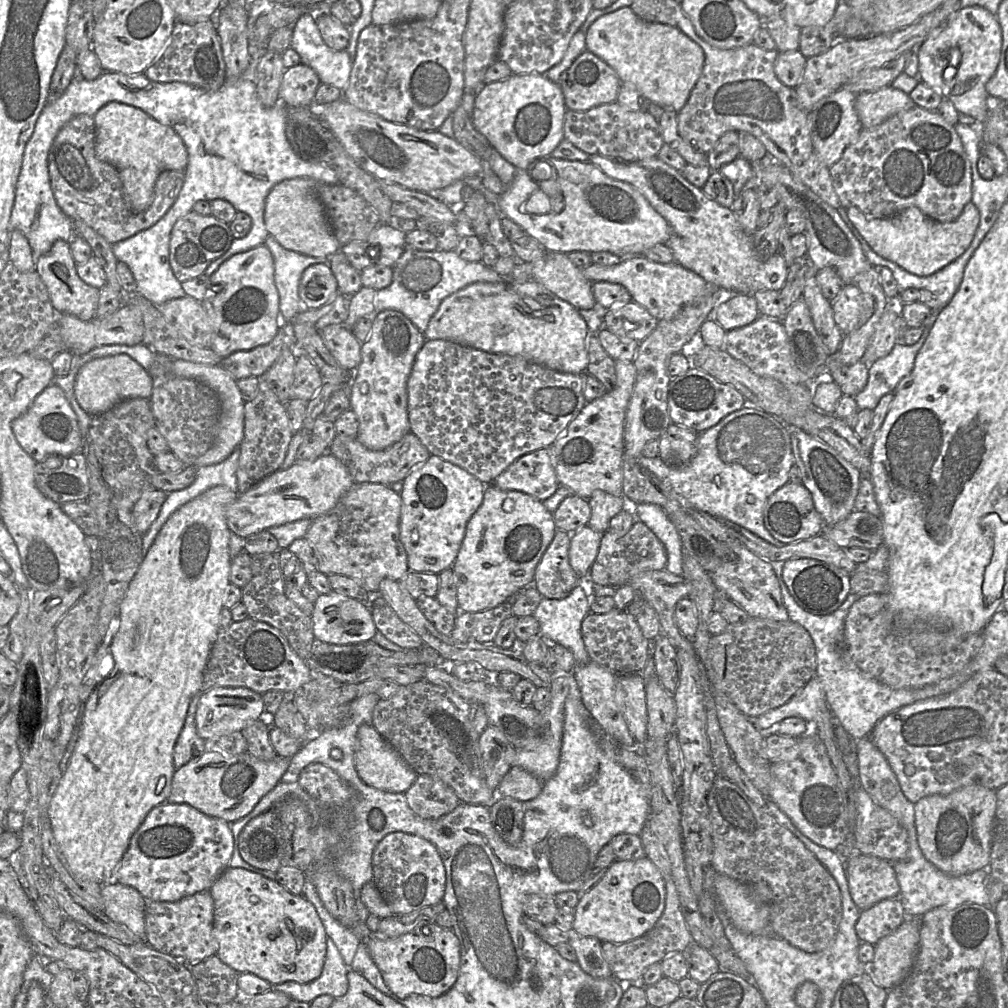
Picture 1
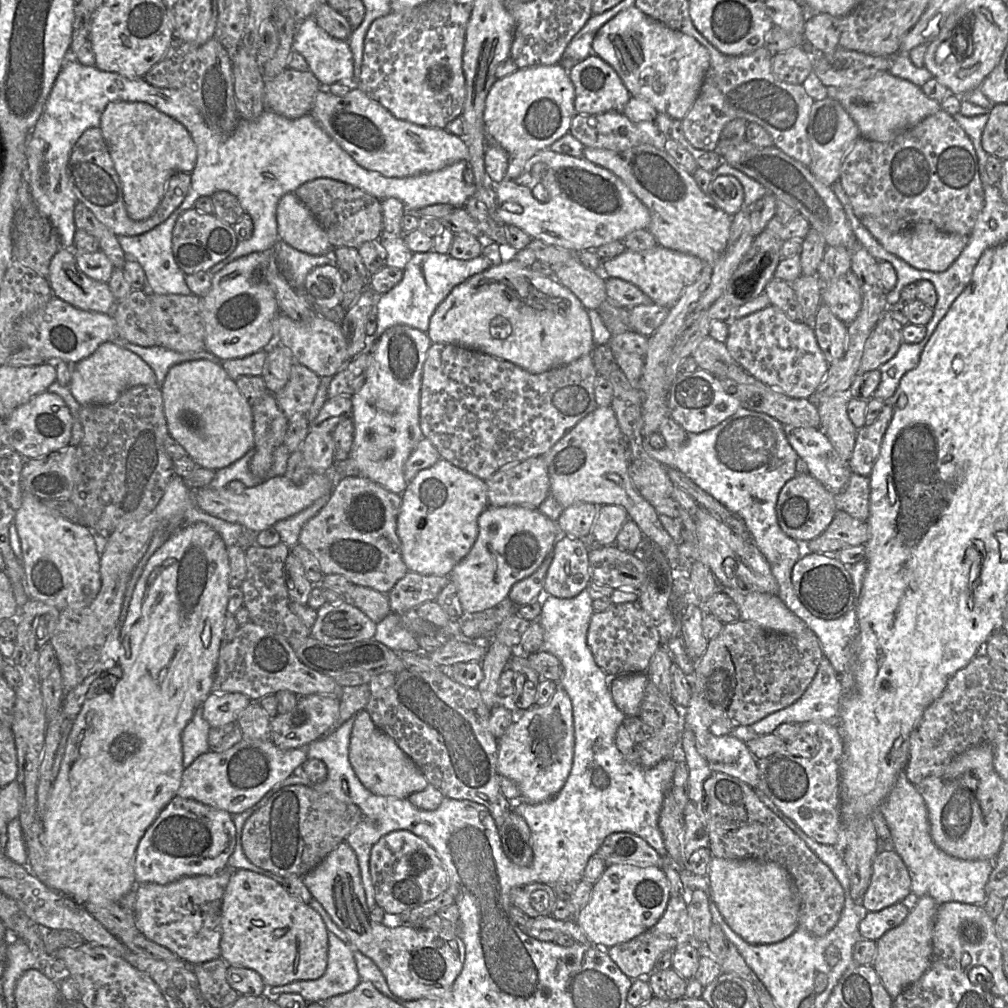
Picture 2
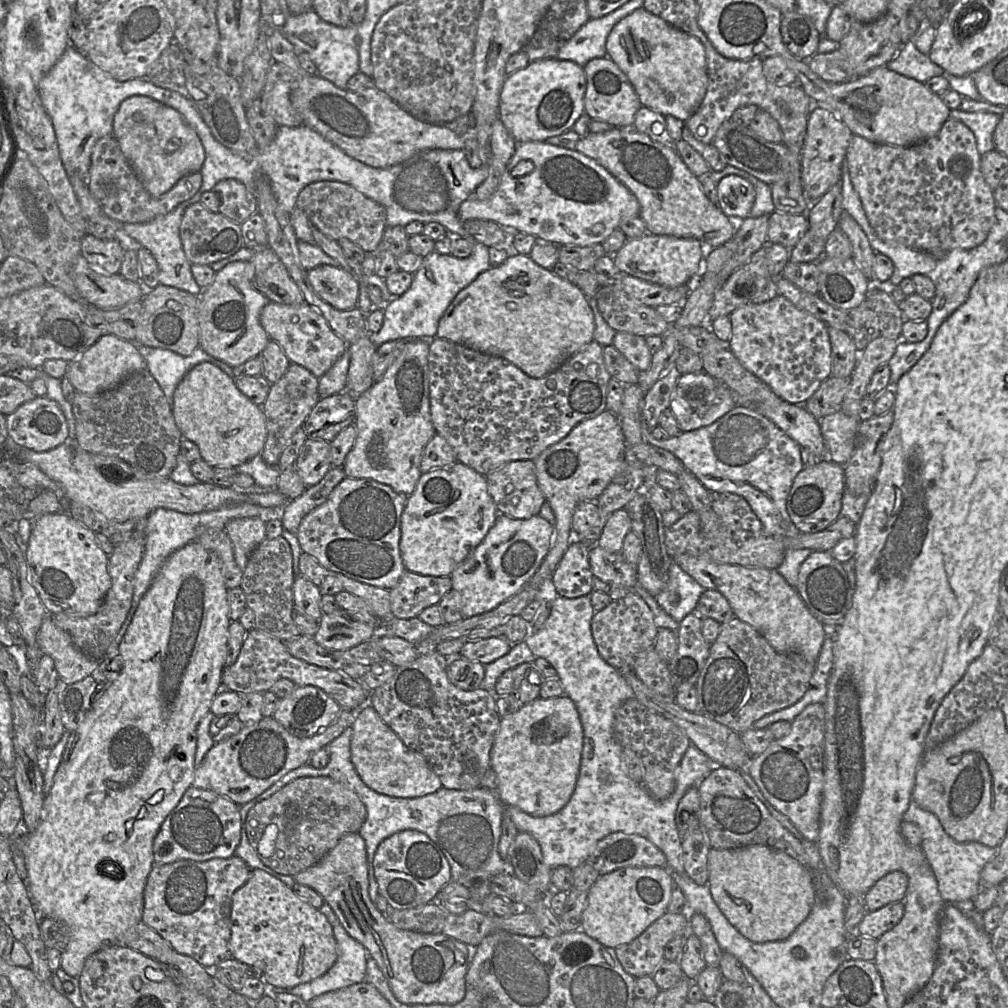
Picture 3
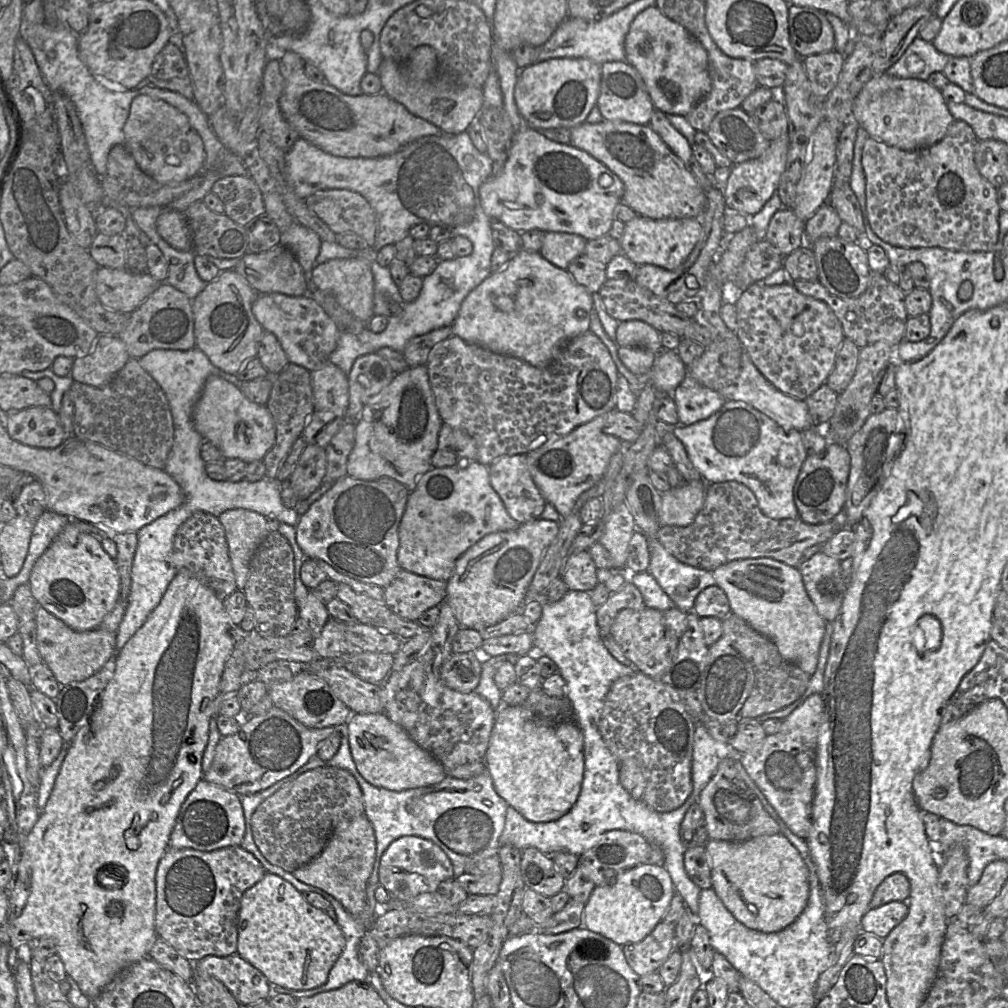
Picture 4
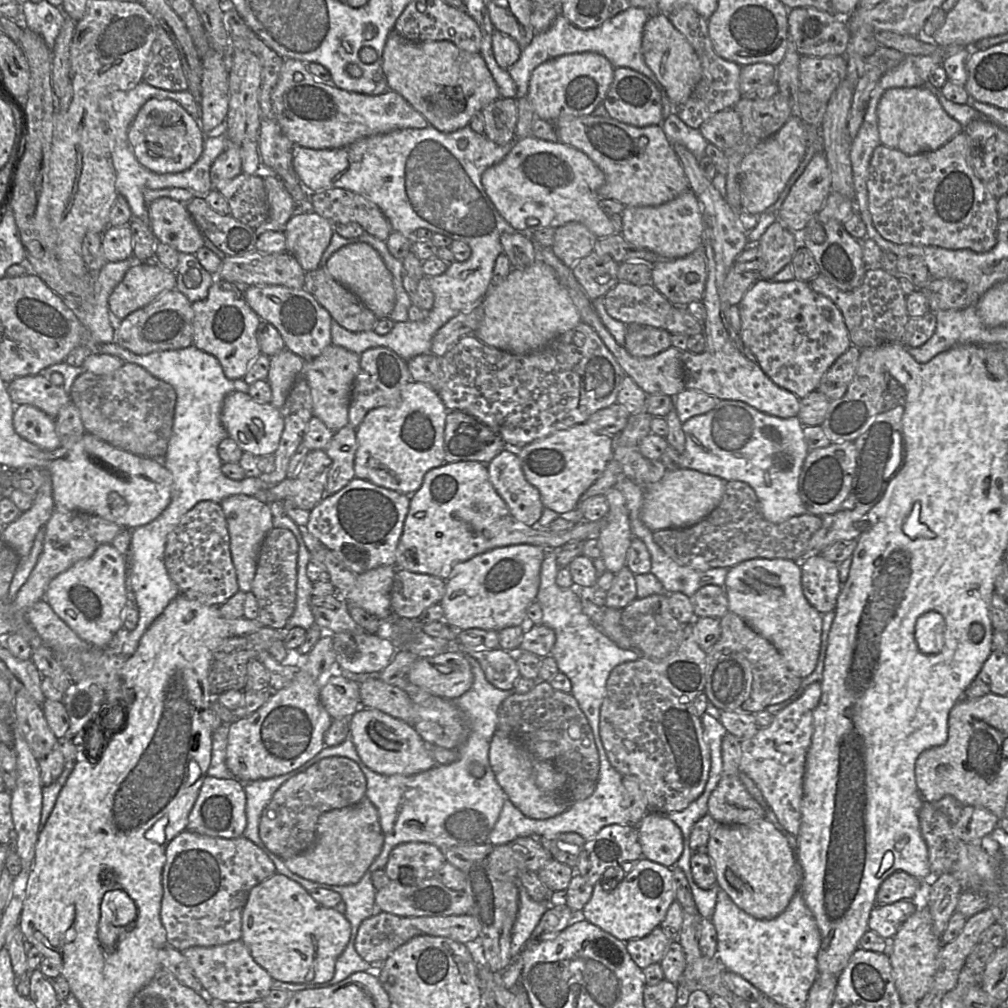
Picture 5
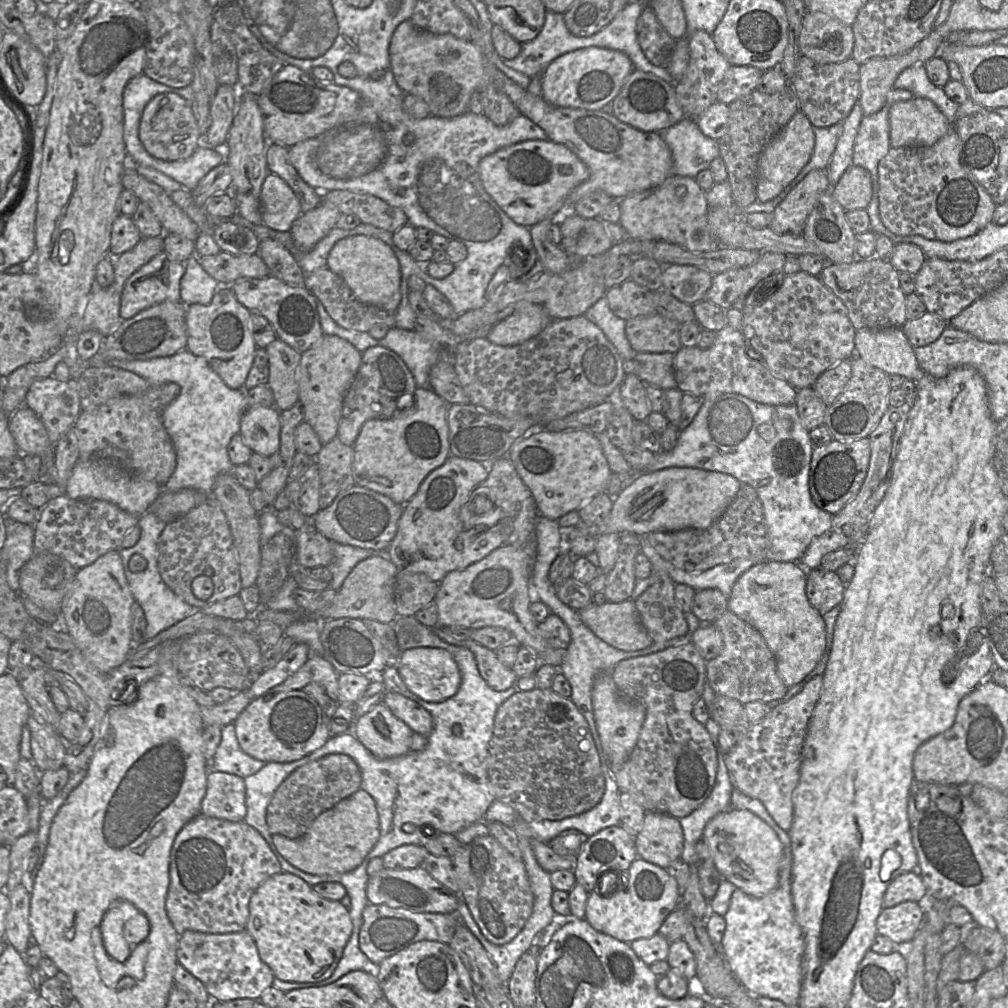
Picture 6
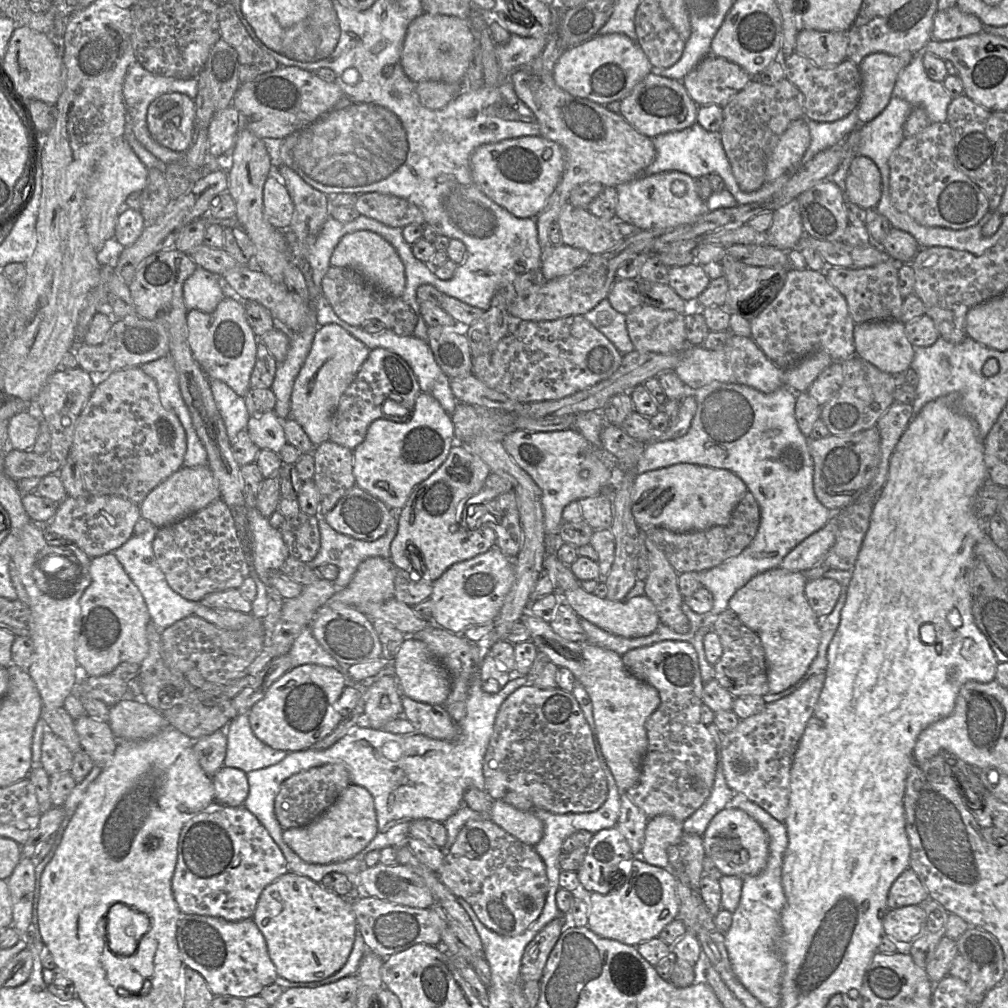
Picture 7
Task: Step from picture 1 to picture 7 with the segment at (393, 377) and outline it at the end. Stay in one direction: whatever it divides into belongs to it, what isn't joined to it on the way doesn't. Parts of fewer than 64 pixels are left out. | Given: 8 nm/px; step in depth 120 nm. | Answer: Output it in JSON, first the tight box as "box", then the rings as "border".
{"box":[353,392,455,511],"border":[[[420,392],[408,422],[377,419],[371,423],[364,441],[353,450],[355,485],[392,511],[400,511],[414,487],[443,464],[455,443],[451,416],[433,396]]]}

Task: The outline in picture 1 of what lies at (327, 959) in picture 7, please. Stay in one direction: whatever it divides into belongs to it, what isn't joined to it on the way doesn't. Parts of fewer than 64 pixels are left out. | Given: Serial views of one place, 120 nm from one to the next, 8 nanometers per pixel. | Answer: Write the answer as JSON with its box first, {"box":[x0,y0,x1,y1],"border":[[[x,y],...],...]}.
{"box":[210,868,327,985],"border":[[[227,868],[210,888],[214,901],[213,934],[218,942],[217,956],[238,973],[252,973],[271,985],[285,982],[309,983],[322,972],[327,934],[314,908],[302,895],[293,895],[275,880],[242,868]]]}

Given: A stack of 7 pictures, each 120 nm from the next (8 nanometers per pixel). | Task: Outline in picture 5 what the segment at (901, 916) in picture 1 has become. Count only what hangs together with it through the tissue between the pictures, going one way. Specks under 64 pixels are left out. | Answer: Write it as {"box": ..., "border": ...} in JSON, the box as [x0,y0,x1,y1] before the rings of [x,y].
{"box":[868,900,916,940],"border":[[[901,900],[889,905],[876,905],[870,913],[868,929],[885,940],[892,940],[899,928],[916,910],[911,900]]]}

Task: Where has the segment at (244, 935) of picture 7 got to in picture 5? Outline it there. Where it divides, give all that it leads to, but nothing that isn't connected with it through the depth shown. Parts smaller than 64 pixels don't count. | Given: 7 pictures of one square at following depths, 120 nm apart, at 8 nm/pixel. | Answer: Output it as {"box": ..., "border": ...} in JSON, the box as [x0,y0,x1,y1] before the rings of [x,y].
{"box":[181,939,272,1005],"border":[[[241,939],[211,947],[194,946],[181,952],[187,958],[208,998],[217,998],[228,1005],[237,1005],[262,1000],[272,989],[271,976],[253,959]]]}

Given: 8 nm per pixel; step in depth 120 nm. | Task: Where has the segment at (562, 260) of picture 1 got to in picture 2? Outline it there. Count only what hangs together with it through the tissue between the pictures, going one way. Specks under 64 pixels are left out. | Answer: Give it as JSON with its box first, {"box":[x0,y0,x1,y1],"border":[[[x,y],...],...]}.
{"box":[554,258,606,309],"border":[[[577,258],[555,269],[554,278],[571,290],[588,309],[597,309],[606,300],[606,276],[586,269]]]}

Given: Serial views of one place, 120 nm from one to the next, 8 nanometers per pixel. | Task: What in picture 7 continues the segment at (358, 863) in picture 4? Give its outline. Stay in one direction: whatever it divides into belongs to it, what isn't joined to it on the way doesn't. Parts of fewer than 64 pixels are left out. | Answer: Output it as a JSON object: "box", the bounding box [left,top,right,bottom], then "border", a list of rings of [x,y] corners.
{"box":[283,784,378,864],"border":[[[350,784],[337,800],[309,824],[283,830],[283,841],[305,862],[330,864],[352,858],[375,837],[378,831],[374,800],[370,792]]]}

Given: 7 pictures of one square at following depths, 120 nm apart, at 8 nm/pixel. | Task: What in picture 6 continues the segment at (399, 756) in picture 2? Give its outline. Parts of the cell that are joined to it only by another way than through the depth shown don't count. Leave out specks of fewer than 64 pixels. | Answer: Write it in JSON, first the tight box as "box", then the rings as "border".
{"box":[352,701,413,759],"border":[[[382,701],[354,722],[352,732],[379,759],[394,758],[411,751],[413,731]]]}

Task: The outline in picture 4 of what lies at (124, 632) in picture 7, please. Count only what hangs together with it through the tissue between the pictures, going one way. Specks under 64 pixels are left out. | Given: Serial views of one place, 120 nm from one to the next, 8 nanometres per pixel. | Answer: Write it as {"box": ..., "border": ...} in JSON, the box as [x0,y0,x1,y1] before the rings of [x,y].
{"box":[29,533,120,631],"border":[[[81,533],[75,546],[54,539],[34,564],[29,586],[41,607],[76,631],[97,629],[111,612],[120,594],[117,564],[92,533]]]}

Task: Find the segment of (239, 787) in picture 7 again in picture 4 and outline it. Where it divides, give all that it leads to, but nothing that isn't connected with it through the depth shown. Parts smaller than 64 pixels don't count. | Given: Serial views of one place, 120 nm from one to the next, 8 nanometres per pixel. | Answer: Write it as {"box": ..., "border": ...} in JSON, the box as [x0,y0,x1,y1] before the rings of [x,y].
{"box":[169,779,245,852],"border":[[[201,779],[181,805],[170,835],[169,848],[210,852],[239,846],[244,834],[245,819],[240,796]]]}

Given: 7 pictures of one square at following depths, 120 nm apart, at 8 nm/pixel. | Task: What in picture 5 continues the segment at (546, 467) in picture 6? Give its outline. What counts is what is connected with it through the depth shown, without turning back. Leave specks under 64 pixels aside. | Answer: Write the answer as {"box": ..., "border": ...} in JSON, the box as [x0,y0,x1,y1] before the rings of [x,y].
{"box":[516,423,613,517],"border":[[[587,423],[576,424],[557,431],[547,437],[537,439],[516,453],[527,481],[540,493],[544,508],[568,517],[580,503],[581,496],[602,475],[613,456],[613,437],[597,434]]]}

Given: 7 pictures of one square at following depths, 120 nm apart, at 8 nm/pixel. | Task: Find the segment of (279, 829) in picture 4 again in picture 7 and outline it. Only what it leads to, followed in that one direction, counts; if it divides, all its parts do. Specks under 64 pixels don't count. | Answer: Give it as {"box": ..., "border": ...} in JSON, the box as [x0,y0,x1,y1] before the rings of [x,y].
{"box":[275,763,350,830],"border":[[[327,763],[294,774],[281,784],[275,798],[276,819],[283,830],[305,826],[324,813],[350,784],[350,773],[343,763]]]}

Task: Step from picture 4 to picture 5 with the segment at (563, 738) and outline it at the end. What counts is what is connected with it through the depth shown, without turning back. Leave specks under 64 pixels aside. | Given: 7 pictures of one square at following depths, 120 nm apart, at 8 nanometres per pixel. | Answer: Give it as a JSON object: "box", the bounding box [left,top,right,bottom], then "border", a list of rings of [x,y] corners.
{"box":[489,729,572,820],"border":[[[498,729],[490,743],[489,764],[507,799],[527,818],[535,820],[553,818],[564,813],[572,805],[564,795],[565,777],[554,764],[539,759],[521,741]]]}

